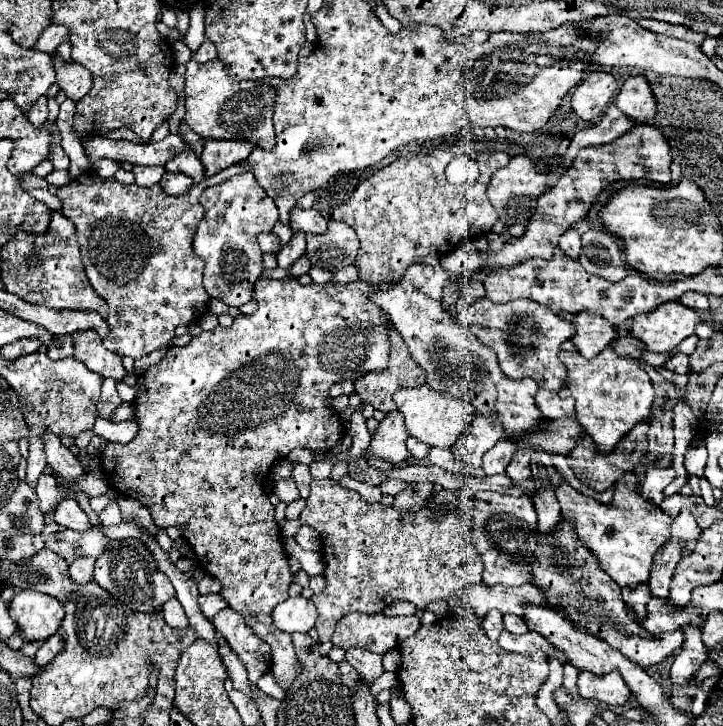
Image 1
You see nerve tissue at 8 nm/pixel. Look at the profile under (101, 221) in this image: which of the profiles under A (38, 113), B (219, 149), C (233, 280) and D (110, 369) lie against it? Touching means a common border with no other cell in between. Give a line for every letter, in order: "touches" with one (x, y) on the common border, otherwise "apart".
A: apart
B: touches (223, 169)
C: touches (199, 224)
D: touches (109, 350)

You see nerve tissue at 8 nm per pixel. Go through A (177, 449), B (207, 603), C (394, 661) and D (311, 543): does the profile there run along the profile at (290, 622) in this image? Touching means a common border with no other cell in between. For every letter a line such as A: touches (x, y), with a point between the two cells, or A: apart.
A: touches (272, 619)
B: apart
C: apart
D: apart

